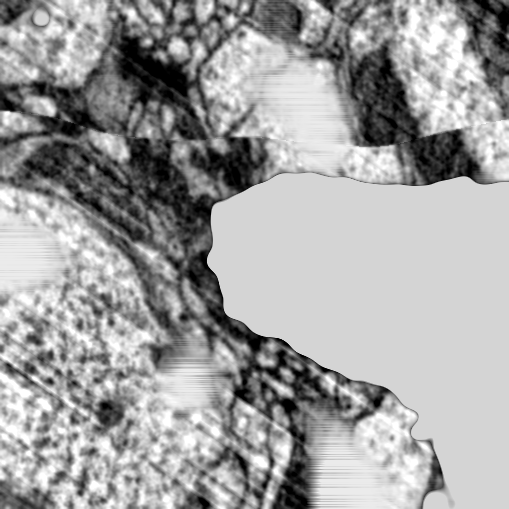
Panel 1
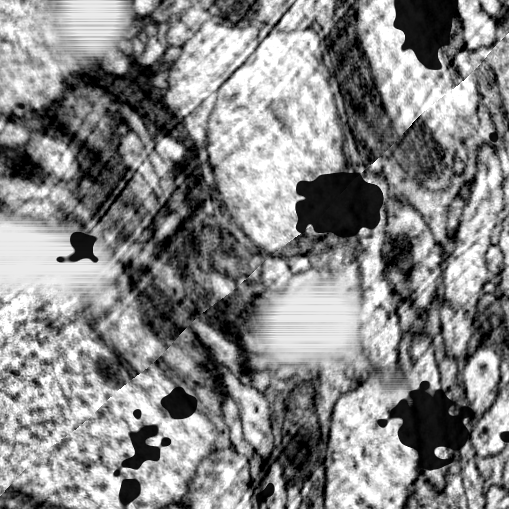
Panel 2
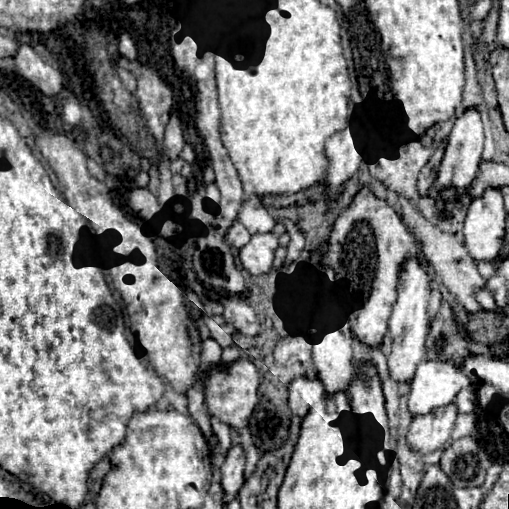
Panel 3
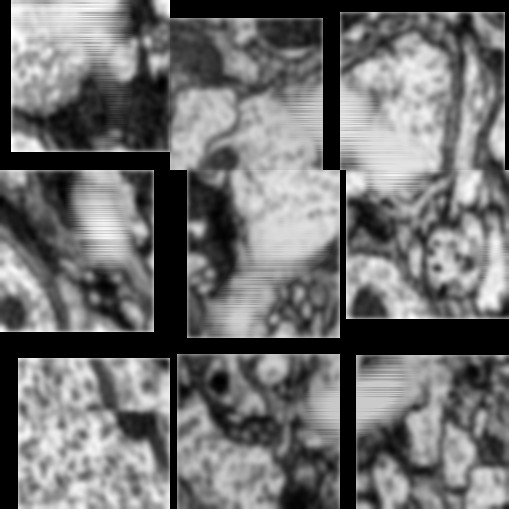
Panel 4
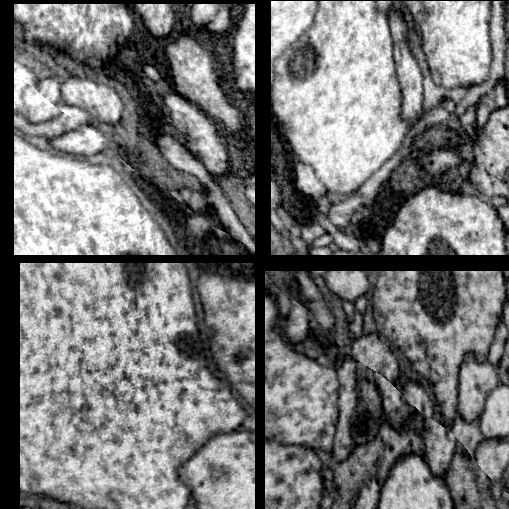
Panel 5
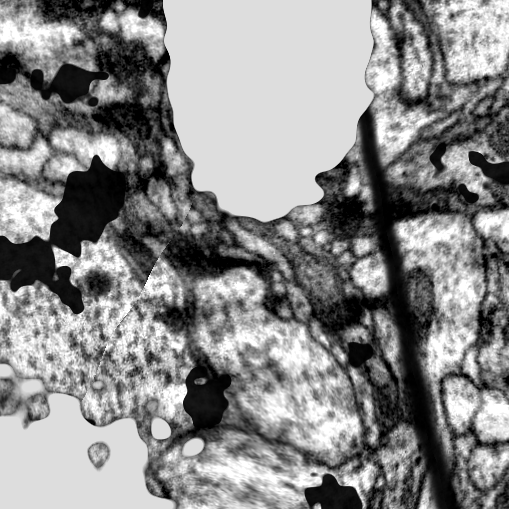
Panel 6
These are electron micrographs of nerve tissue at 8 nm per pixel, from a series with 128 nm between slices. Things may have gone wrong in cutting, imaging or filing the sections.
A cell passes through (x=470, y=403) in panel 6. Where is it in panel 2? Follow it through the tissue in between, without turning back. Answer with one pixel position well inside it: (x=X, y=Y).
(x=466, y=273)

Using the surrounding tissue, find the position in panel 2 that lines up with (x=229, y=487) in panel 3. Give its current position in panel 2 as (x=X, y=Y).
(x=276, y=504)

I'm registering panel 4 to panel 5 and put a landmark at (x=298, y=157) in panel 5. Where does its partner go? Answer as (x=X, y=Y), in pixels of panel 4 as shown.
(x=253, y=222)

